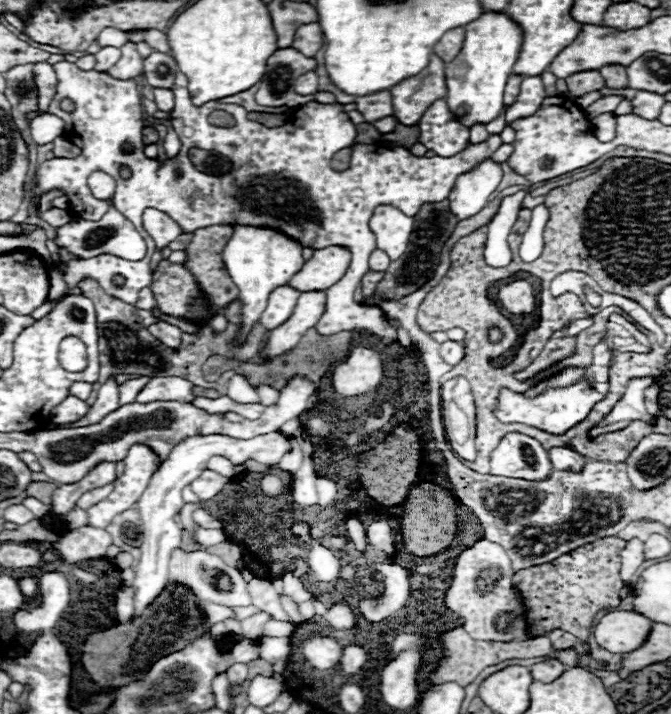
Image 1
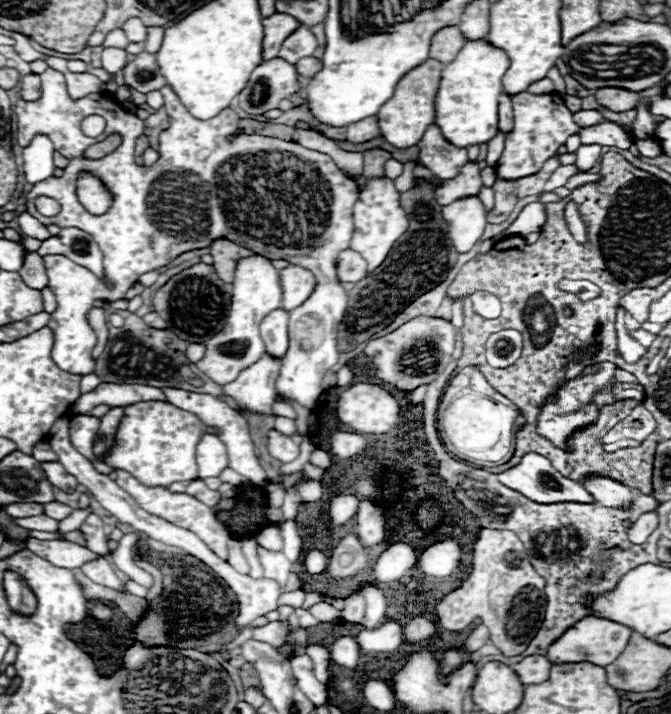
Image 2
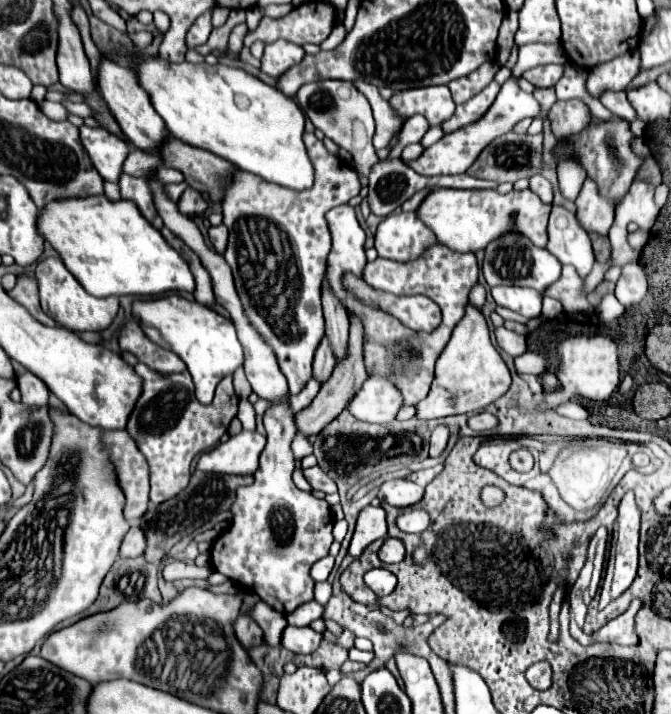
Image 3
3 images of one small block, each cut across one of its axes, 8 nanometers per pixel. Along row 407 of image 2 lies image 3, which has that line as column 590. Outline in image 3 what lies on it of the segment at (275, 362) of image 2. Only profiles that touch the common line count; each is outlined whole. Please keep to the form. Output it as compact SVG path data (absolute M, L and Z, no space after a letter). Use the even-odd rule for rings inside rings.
M552 206L548 222L548 252L554 254L560 264L570 264L580 276L588 276L594 266L594 250L588 232L578 222L576 214L564 206Z

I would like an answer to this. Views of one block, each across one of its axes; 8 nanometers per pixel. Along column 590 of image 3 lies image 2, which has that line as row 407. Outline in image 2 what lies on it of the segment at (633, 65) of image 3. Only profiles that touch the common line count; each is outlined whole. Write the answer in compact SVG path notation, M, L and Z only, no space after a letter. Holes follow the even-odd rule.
M100 384L88 394L82 394L80 400L68 410L70 414L86 414L100 404L108 406L130 406L146 400L166 400L160 388L144 386L144 384Z

